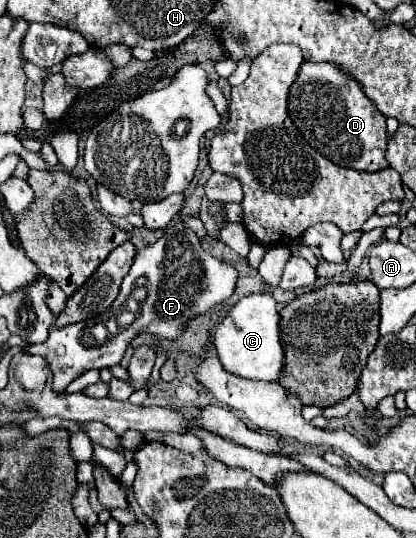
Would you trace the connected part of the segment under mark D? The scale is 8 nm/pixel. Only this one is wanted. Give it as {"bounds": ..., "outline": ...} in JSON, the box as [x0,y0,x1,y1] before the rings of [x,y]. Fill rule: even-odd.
{"bounds":[289,62,389,172],"outline":[[[305,62],[291,86],[289,112],[301,136],[331,162],[363,172],[385,170],[389,166],[385,160],[385,116],[375,112],[373,102],[367,100],[361,86],[337,66],[327,62]]]}

